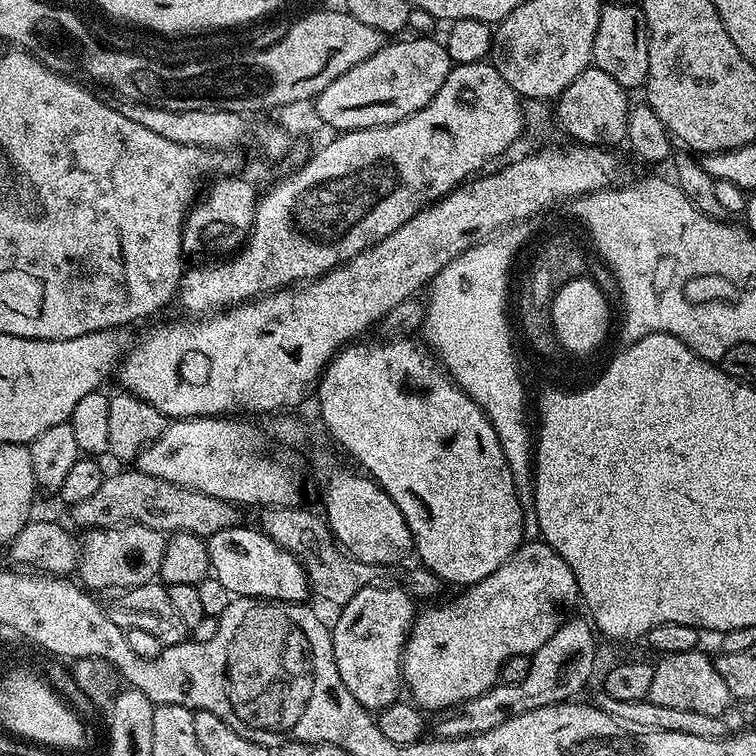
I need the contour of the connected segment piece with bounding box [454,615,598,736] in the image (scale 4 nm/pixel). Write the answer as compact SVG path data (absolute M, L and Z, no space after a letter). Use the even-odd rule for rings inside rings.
M573 615L546 638L542 646L532 653L530 674L522 678L522 682L509 684L497 682L488 692L478 698L468 700L459 705L456 716L455 735L475 736L477 732L485 732L518 714L526 714L526 710L538 710L542 706L563 704L571 701L588 684L592 671L596 668L597 633L591 619ZM573 619L573 620L572 620ZM460 712L460 713L459 713Z

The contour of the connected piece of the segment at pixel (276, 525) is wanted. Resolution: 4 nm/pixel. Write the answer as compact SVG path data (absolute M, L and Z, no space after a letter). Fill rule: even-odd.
M268 506L258 521L259 527L280 548L294 554L308 576L308 586L313 597L325 600L328 604L342 606L358 594L358 590L371 588L383 572L385 565L367 564L348 555L339 544L334 542L331 528L323 515L307 512L301 506Z

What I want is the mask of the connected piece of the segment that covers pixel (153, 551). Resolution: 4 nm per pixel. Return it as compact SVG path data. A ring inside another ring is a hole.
M121 524L119 528L90 528L81 536L78 540L78 580L85 589L96 594L107 588L127 590L153 583L159 577L165 533L141 524Z

